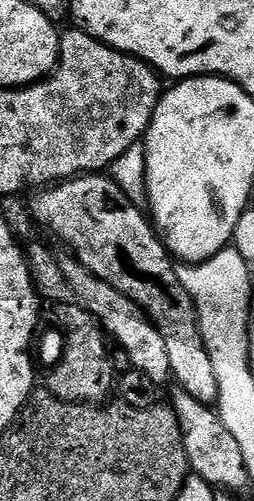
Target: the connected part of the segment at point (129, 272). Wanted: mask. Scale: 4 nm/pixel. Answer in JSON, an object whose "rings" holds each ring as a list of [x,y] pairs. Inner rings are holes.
{"rings":[[[103,172],[94,174],[81,174],[78,178],[68,178],[67,181],[58,184],[52,184],[46,188],[40,189],[39,194],[31,202],[31,214],[52,234],[55,238],[64,238],[71,245],[70,253],[76,258],[83,267],[89,272],[93,272],[93,276],[97,276],[101,280],[105,280],[109,284],[113,284],[113,288],[117,288],[117,292],[121,292],[125,296],[129,296],[129,300],[137,303],[143,309],[151,323],[157,328],[157,332],[161,332],[161,340],[165,340],[165,348],[169,351],[169,364],[171,365],[171,378],[176,382],[178,389],[189,392],[189,396],[193,396],[193,400],[201,400],[208,404],[218,403],[219,389],[217,388],[217,375],[213,373],[213,360],[209,360],[209,354],[203,343],[203,333],[199,331],[199,317],[195,315],[195,305],[193,300],[185,288],[181,284],[177,273],[176,263],[173,261],[173,256],[169,253],[166,246],[163,244],[163,239],[159,237],[150,217],[137,205],[133,204],[133,200],[129,200],[129,196],[125,196],[125,192],[121,192],[121,188]]]}

